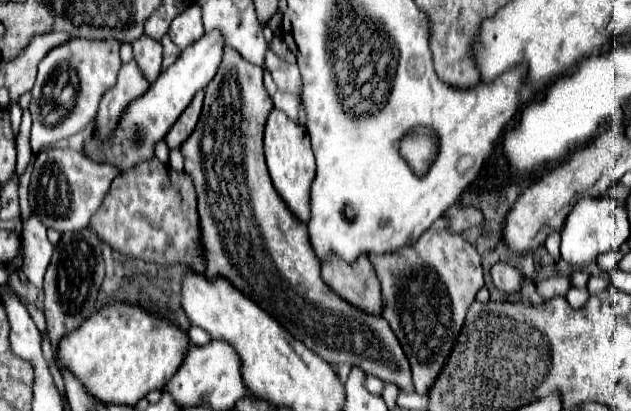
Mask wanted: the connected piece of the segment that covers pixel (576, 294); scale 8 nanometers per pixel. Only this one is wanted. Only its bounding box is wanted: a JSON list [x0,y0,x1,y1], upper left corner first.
[566,288,588,308]

